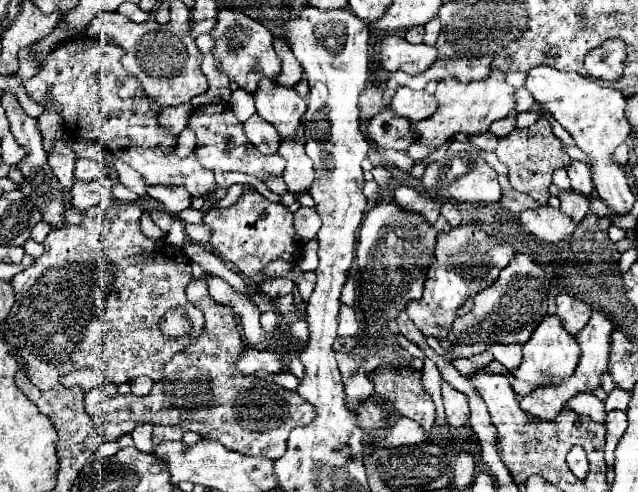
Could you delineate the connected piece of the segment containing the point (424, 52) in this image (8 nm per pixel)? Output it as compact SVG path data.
M388 35L382 41L382 65L386 71L404 71L408 75L420 75L438 59L438 49L424 43L412 45L404 37Z

